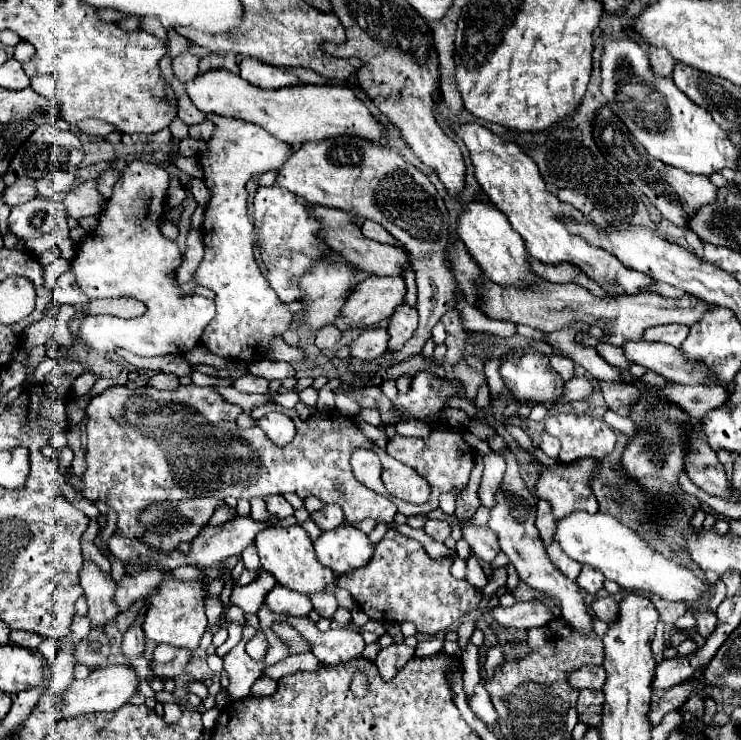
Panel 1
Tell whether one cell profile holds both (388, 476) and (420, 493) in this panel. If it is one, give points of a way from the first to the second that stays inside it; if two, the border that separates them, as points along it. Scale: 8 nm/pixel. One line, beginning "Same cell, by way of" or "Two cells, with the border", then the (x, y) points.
Same cell, by way of (404, 484)

